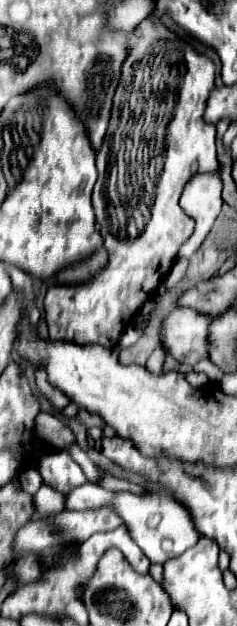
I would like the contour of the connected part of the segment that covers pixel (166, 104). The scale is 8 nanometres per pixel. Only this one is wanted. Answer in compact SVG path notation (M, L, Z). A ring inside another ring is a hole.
M143 23L141 33L129 41L129 57L123 65L121 85L117 87L113 99L113 113L109 129L101 151L97 153L99 179L93 189L93 209L101 223L101 237L105 239L105 249L109 253L109 265L95 275L91 281L77 287L53 287L45 297L45 311L49 323L49 337L73 343L99 343L113 347L121 333L133 323L139 309L147 301L145 283L169 273L177 259L181 245L193 235L195 221L177 205L185 181L201 165L201 173L217 169L217 147L215 147L215 127L203 121L205 101L209 89L213 89L215 65L209 57L199 55L191 45L183 43L171 29L163 23L153 25ZM135 135L133 147L129 147L129 137Z

